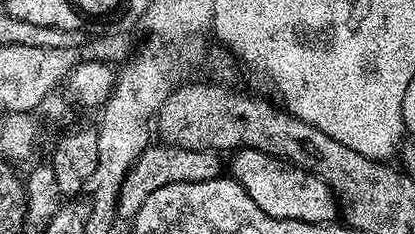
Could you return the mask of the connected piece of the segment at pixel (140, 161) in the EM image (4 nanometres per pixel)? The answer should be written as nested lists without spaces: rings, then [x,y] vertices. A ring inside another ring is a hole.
[[[166,143],[148,145],[145,152],[137,159],[137,163],[133,163],[129,175],[123,180],[119,192],[118,216],[135,218],[141,203],[145,203],[145,199],[149,199],[149,195],[153,195],[157,187],[165,187],[169,183],[201,183],[224,176],[225,161],[219,157],[222,156],[213,149],[186,149]]]

